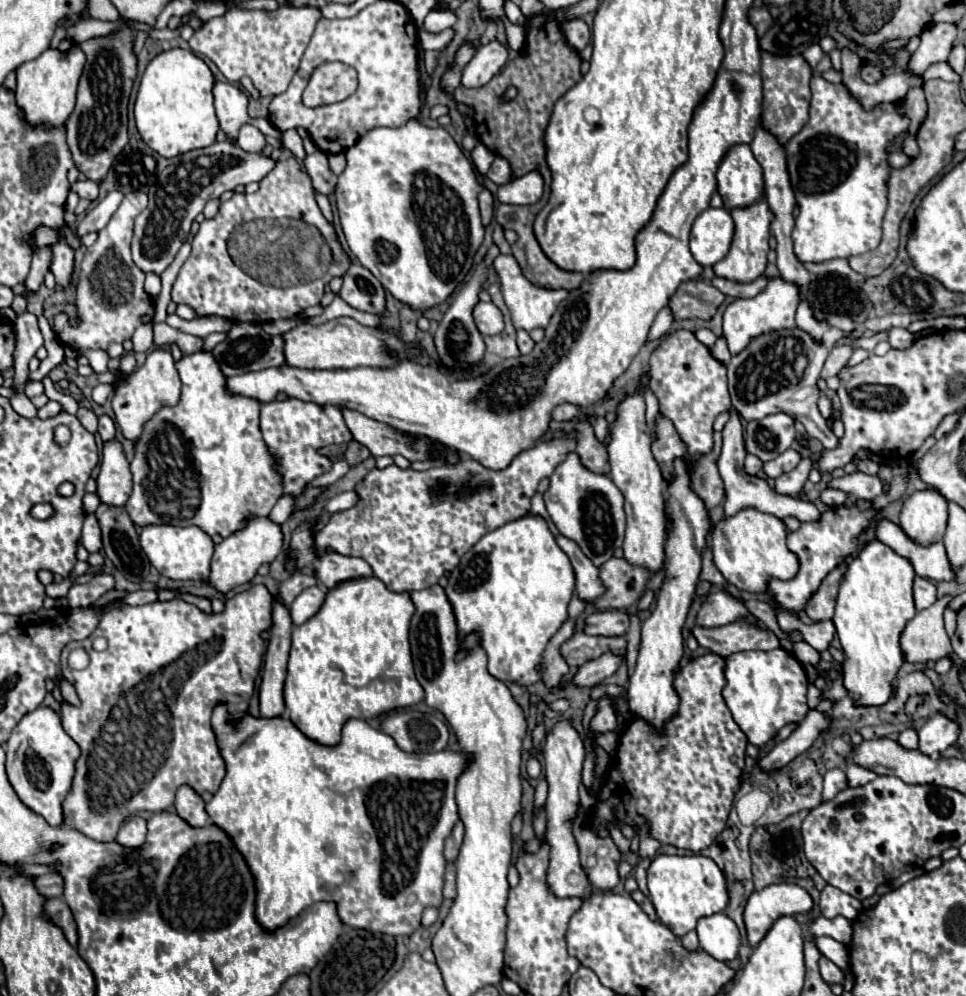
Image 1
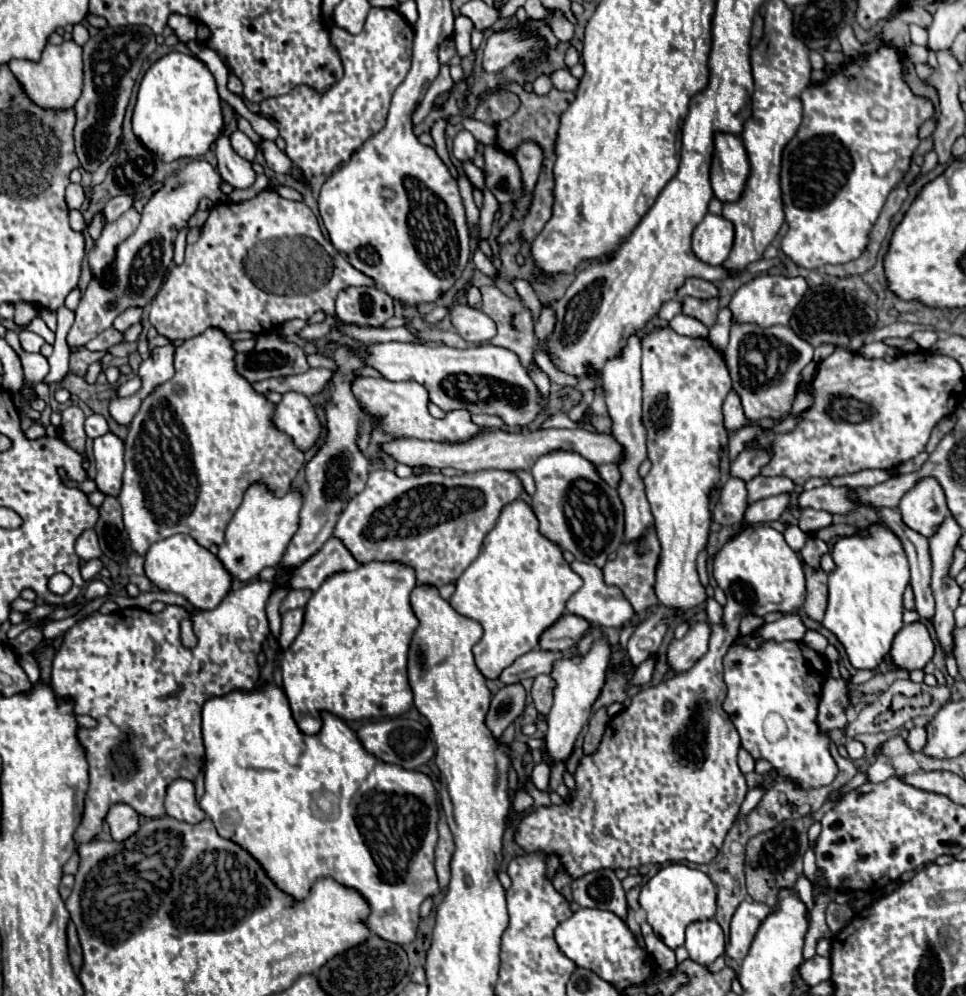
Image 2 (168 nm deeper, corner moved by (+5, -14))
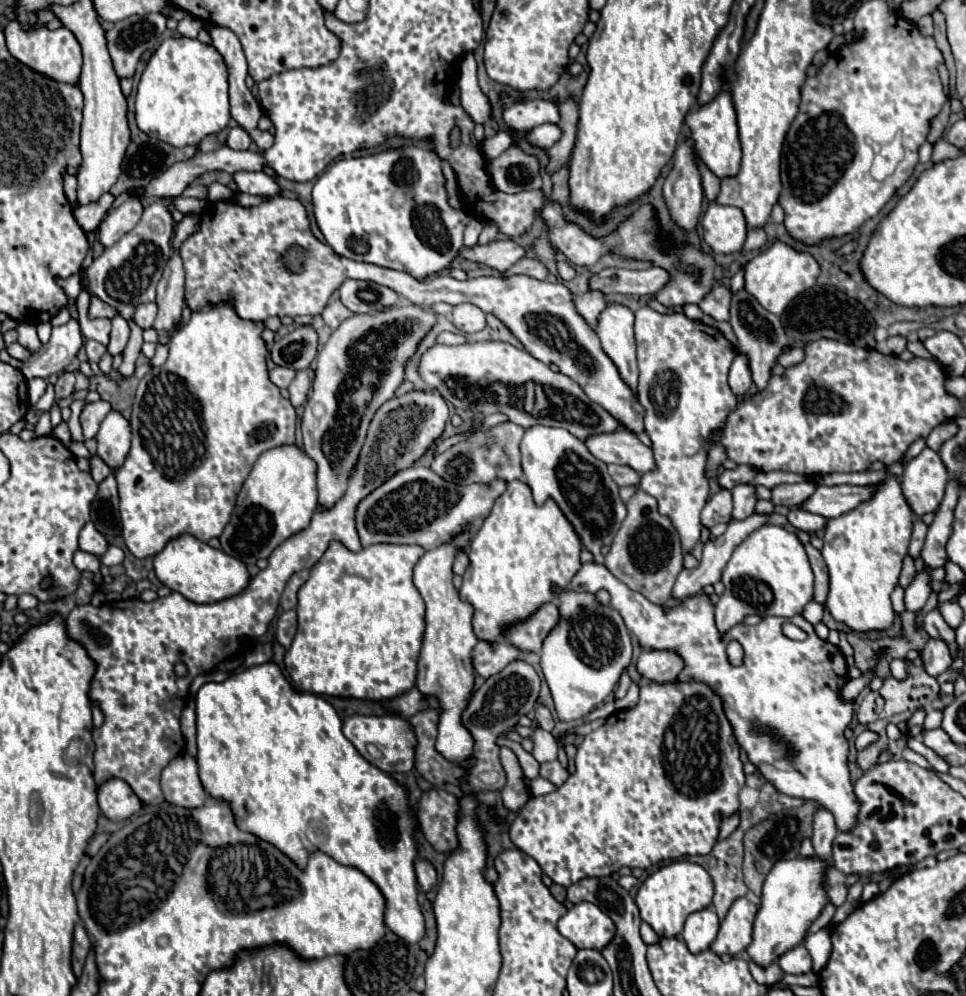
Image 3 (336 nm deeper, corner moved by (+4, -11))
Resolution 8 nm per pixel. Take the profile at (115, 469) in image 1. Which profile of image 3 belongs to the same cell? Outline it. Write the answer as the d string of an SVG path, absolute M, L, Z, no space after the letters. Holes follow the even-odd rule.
M111 410L99 432L97 432L97 442L99 442L99 448L97 448L97 454L105 460L105 464L115 470L121 466L121 460L125 460L127 452L129 452L129 444L131 444L131 426L129 426L129 420L117 412L117 410Z

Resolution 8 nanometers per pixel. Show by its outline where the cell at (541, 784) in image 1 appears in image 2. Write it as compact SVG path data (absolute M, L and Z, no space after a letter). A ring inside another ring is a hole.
M536 763L532 767L532 783L540 791L546 791L548 789L548 777L550 777L550 767L546 763Z

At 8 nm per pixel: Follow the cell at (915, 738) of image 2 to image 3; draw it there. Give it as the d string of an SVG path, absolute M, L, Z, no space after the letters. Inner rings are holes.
M931 708L931 710L927 712L927 718L925 718L923 726L925 726L925 730L929 730L929 728L939 728L939 726L941 726L941 720L943 720L943 710Z

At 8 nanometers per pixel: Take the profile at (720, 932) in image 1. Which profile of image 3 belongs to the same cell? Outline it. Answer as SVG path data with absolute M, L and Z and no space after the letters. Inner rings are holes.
M703 908L687 916L683 928L683 940L691 952L703 952L715 940L717 932L719 932L717 914L713 912L713 908Z

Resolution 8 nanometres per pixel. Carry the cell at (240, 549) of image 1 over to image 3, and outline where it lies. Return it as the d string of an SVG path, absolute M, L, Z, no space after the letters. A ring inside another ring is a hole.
M283 444L277 448L271 448L257 458L249 478L245 480L237 496L231 522L225 526L223 534L219 536L221 548L223 552L243 560L245 564L255 564L259 558L267 558L289 536L307 528L315 506L317 506L317 464L315 460L311 460L299 444Z

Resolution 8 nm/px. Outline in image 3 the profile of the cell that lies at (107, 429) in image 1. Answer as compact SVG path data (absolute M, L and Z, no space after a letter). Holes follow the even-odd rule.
M97 400L97 402L89 402L85 404L83 412L81 412L81 426L83 426L83 436L85 440L89 438L95 438L103 418L107 416L107 412L111 410L111 404L105 402L105 400Z

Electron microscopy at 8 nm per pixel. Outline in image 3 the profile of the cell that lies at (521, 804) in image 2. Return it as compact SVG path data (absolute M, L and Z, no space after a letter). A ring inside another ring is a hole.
M501 748L501 764L503 770L507 774L507 784L501 790L501 798L503 798L503 806L509 812L519 812L521 806L529 800L529 792L523 784L523 770L519 766L519 760L515 756L515 752L511 748Z

